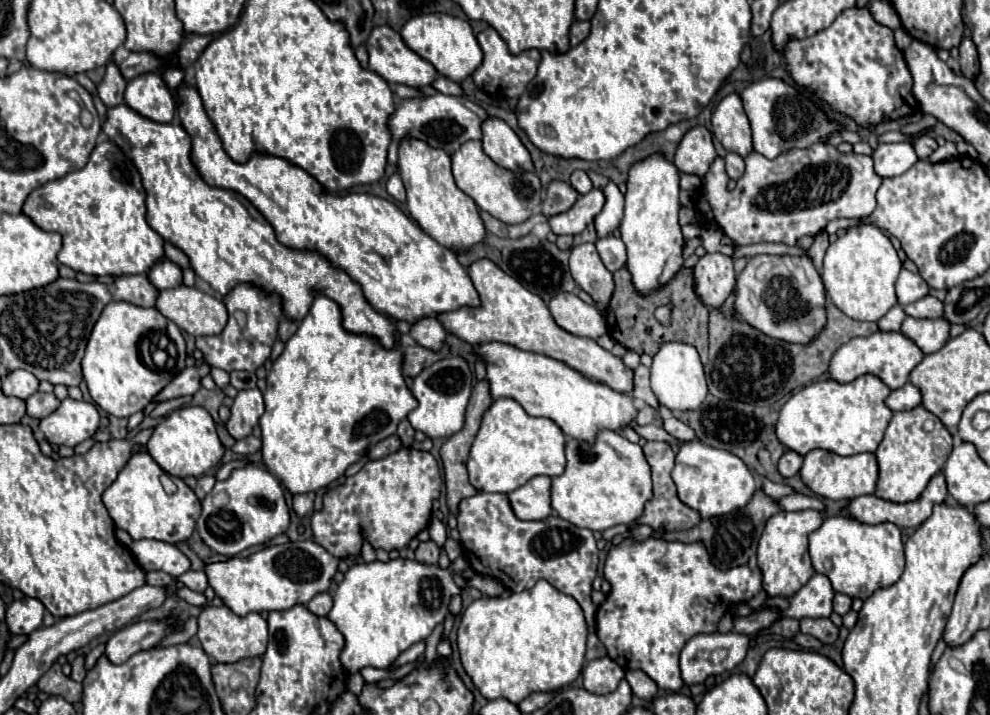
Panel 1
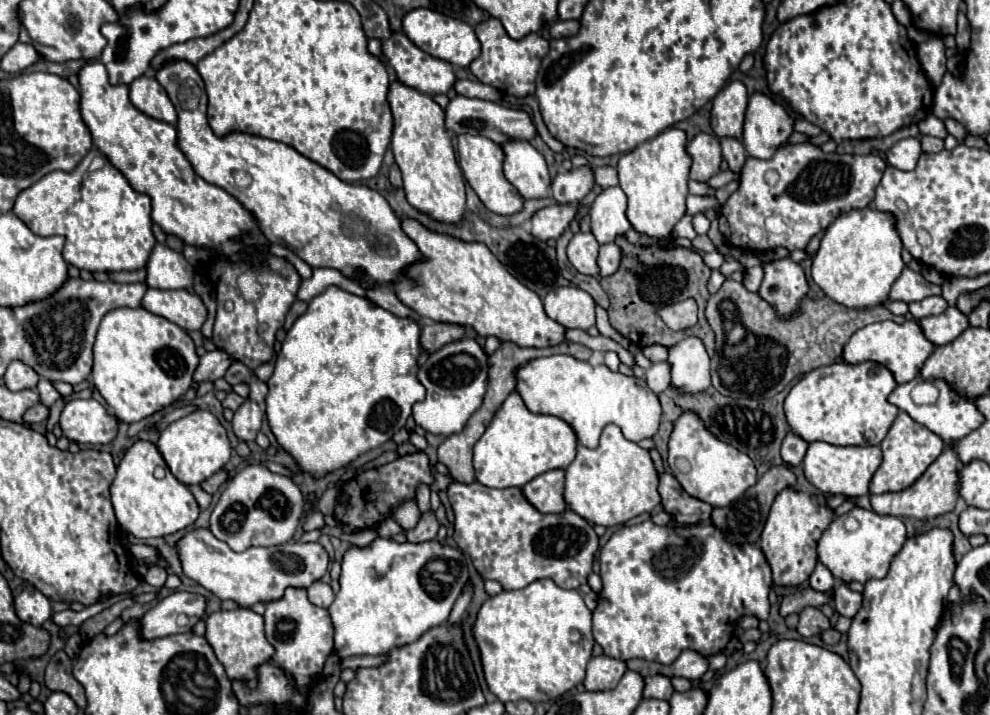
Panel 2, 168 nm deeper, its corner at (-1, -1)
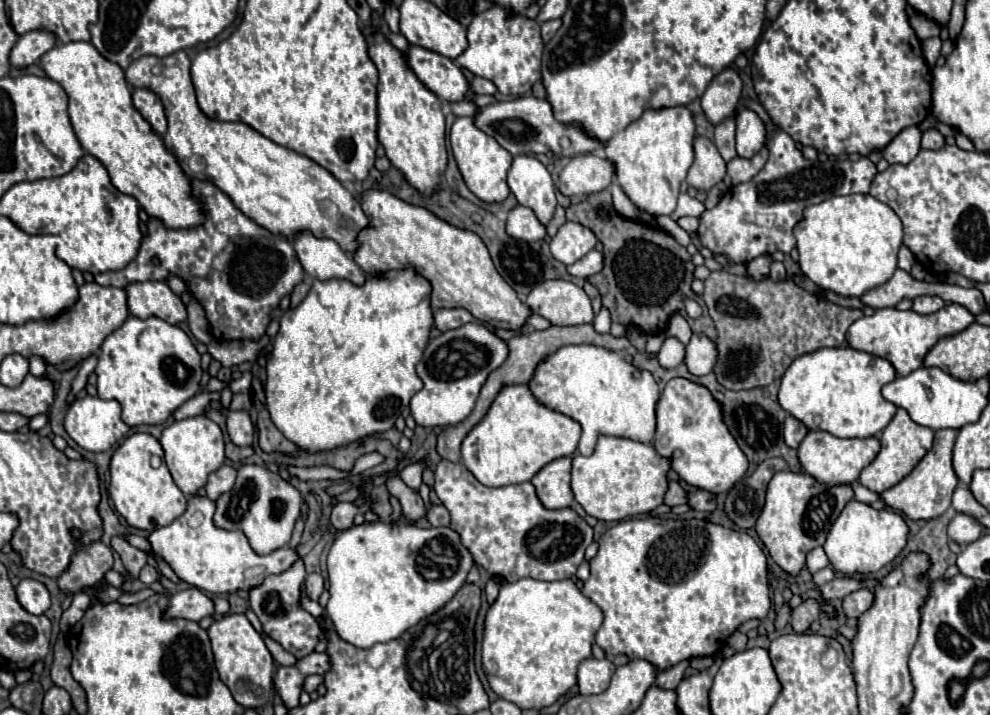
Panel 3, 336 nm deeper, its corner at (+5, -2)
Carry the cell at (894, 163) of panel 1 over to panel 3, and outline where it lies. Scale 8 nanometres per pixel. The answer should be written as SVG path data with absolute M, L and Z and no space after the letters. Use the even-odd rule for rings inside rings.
M906 127L902 133L898 133L882 149L882 157L888 163L906 165L906 163L910 163L918 155L918 151L920 151L920 139L922 139L922 133L918 131L918 127Z

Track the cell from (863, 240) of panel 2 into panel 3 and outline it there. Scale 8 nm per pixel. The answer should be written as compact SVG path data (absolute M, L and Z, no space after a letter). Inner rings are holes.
M844 195L830 197L820 205L812 205L804 211L804 221L794 229L800 251L802 273L822 291L834 291L842 297L862 297L866 291L880 287L896 271L896 255L902 245L902 221L886 205L870 195Z

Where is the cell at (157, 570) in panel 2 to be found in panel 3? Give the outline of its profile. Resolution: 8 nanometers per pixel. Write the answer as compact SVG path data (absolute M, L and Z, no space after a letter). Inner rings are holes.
M144 565L142 567L142 571L140 571L140 581L142 583L146 583L146 585L150 585L150 583L154 583L154 581L158 581L158 577L160 577L160 573L158 573L158 569L156 567L152 567L152 565Z

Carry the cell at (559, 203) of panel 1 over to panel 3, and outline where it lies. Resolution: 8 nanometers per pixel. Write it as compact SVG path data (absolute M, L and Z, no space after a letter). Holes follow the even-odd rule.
M592 153L570 159L558 175L558 191L566 197L590 195L606 189L614 179L614 167L608 159Z

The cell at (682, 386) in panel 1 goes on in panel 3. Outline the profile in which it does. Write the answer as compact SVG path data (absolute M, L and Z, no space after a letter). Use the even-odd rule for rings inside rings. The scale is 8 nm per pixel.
M692 335L690 343L686 345L684 363L688 371L696 377L708 375L716 363L716 347L706 335Z

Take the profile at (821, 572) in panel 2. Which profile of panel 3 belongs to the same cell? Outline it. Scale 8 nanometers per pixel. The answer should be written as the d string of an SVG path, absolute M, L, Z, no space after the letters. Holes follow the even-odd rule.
M816 547L816 549L812 549L812 551L808 553L808 557L806 557L806 565L808 565L810 575L814 575L814 573L818 573L820 569L828 567L830 561L828 561L824 549L822 549L822 547Z

